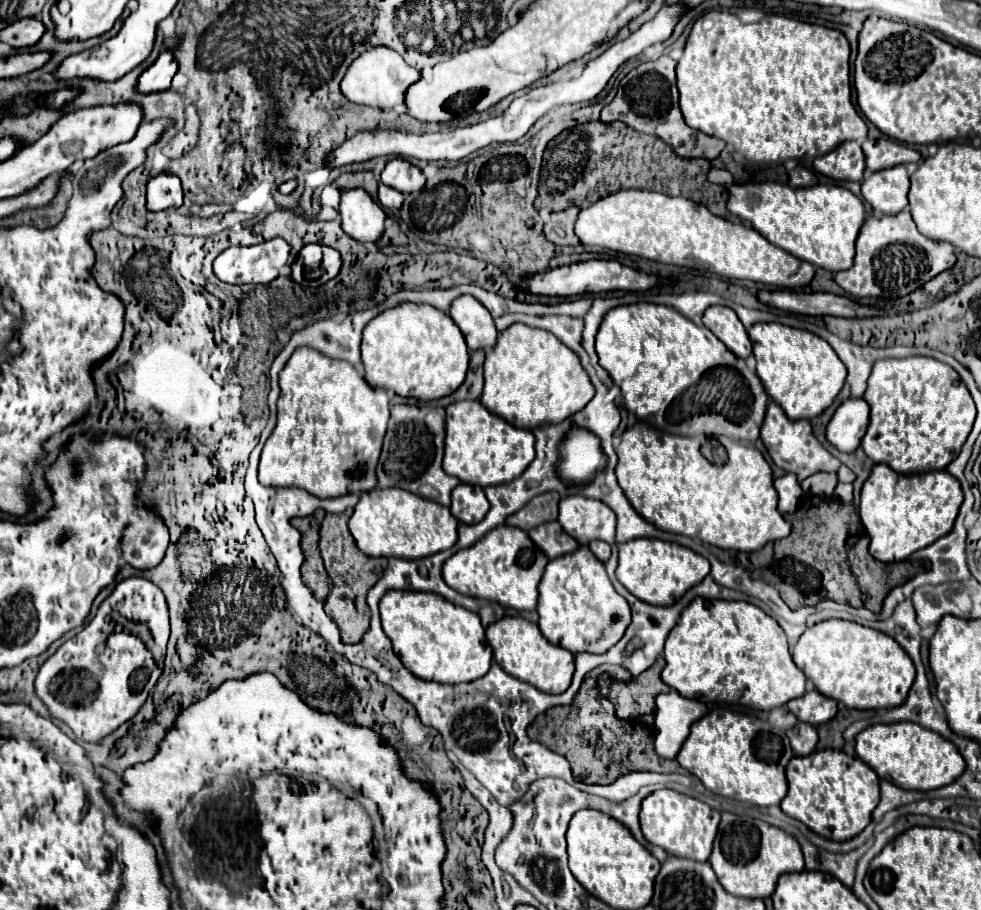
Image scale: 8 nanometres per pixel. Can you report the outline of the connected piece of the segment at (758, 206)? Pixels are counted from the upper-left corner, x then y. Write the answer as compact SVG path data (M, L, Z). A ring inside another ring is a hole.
M778 182L762 184L734 184L730 188L728 210L742 220L748 220L774 246L790 252L792 256L806 260L830 272L846 270L854 262L854 242L864 222L862 200L842 186L810 186L792 188ZM756 194L760 200L750 202L748 196Z

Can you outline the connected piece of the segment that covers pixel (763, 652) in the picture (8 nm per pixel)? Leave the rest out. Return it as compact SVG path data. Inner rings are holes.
M694 598L682 612L678 624L670 630L664 656L666 668L662 670L662 680L670 688L678 690L682 696L692 696L694 700L716 704L740 704L750 706L754 710L772 710L804 694L806 676L802 674L802 670L798 670L790 656L784 630L774 618L770 618L758 606L748 602Z

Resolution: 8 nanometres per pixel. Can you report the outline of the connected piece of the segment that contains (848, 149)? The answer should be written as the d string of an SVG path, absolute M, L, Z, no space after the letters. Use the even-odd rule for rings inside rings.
M844 142L832 152L814 160L814 168L834 180L862 180L866 162L858 142Z

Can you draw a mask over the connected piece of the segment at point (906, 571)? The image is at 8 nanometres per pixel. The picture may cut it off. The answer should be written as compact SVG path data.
M863 535L852 548L852 554L848 550L848 566L854 572L860 592L862 592L862 602L868 610L880 612L884 596L908 580L912 576L912 566L908 562L880 562L870 556L868 547L870 538Z

